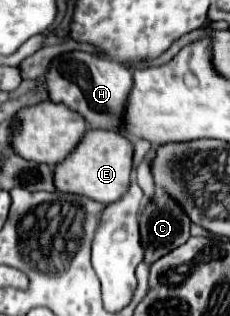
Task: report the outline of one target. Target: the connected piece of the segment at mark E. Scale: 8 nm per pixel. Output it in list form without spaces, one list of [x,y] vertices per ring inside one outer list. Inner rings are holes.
[[[88,129],[88,135],[82,137],[82,143],[74,147],[74,151],[54,167],[54,187],[62,193],[86,195],[100,203],[118,201],[128,185],[130,185],[130,169],[132,169],[132,143],[114,133],[114,131],[94,131]]]

